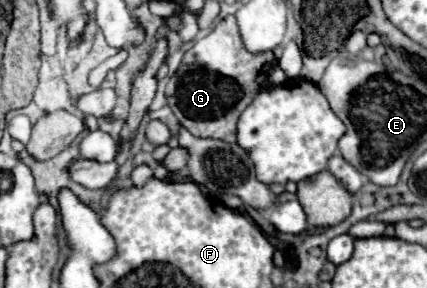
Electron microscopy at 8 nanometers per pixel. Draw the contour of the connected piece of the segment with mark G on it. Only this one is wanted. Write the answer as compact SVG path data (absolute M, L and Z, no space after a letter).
M226 16L202 40L198 40L182 58L178 72L170 78L166 88L168 106L178 122L194 138L216 138L236 142L236 122L242 110L256 98L268 82L274 66L272 52L252 54L246 50L236 18Z

